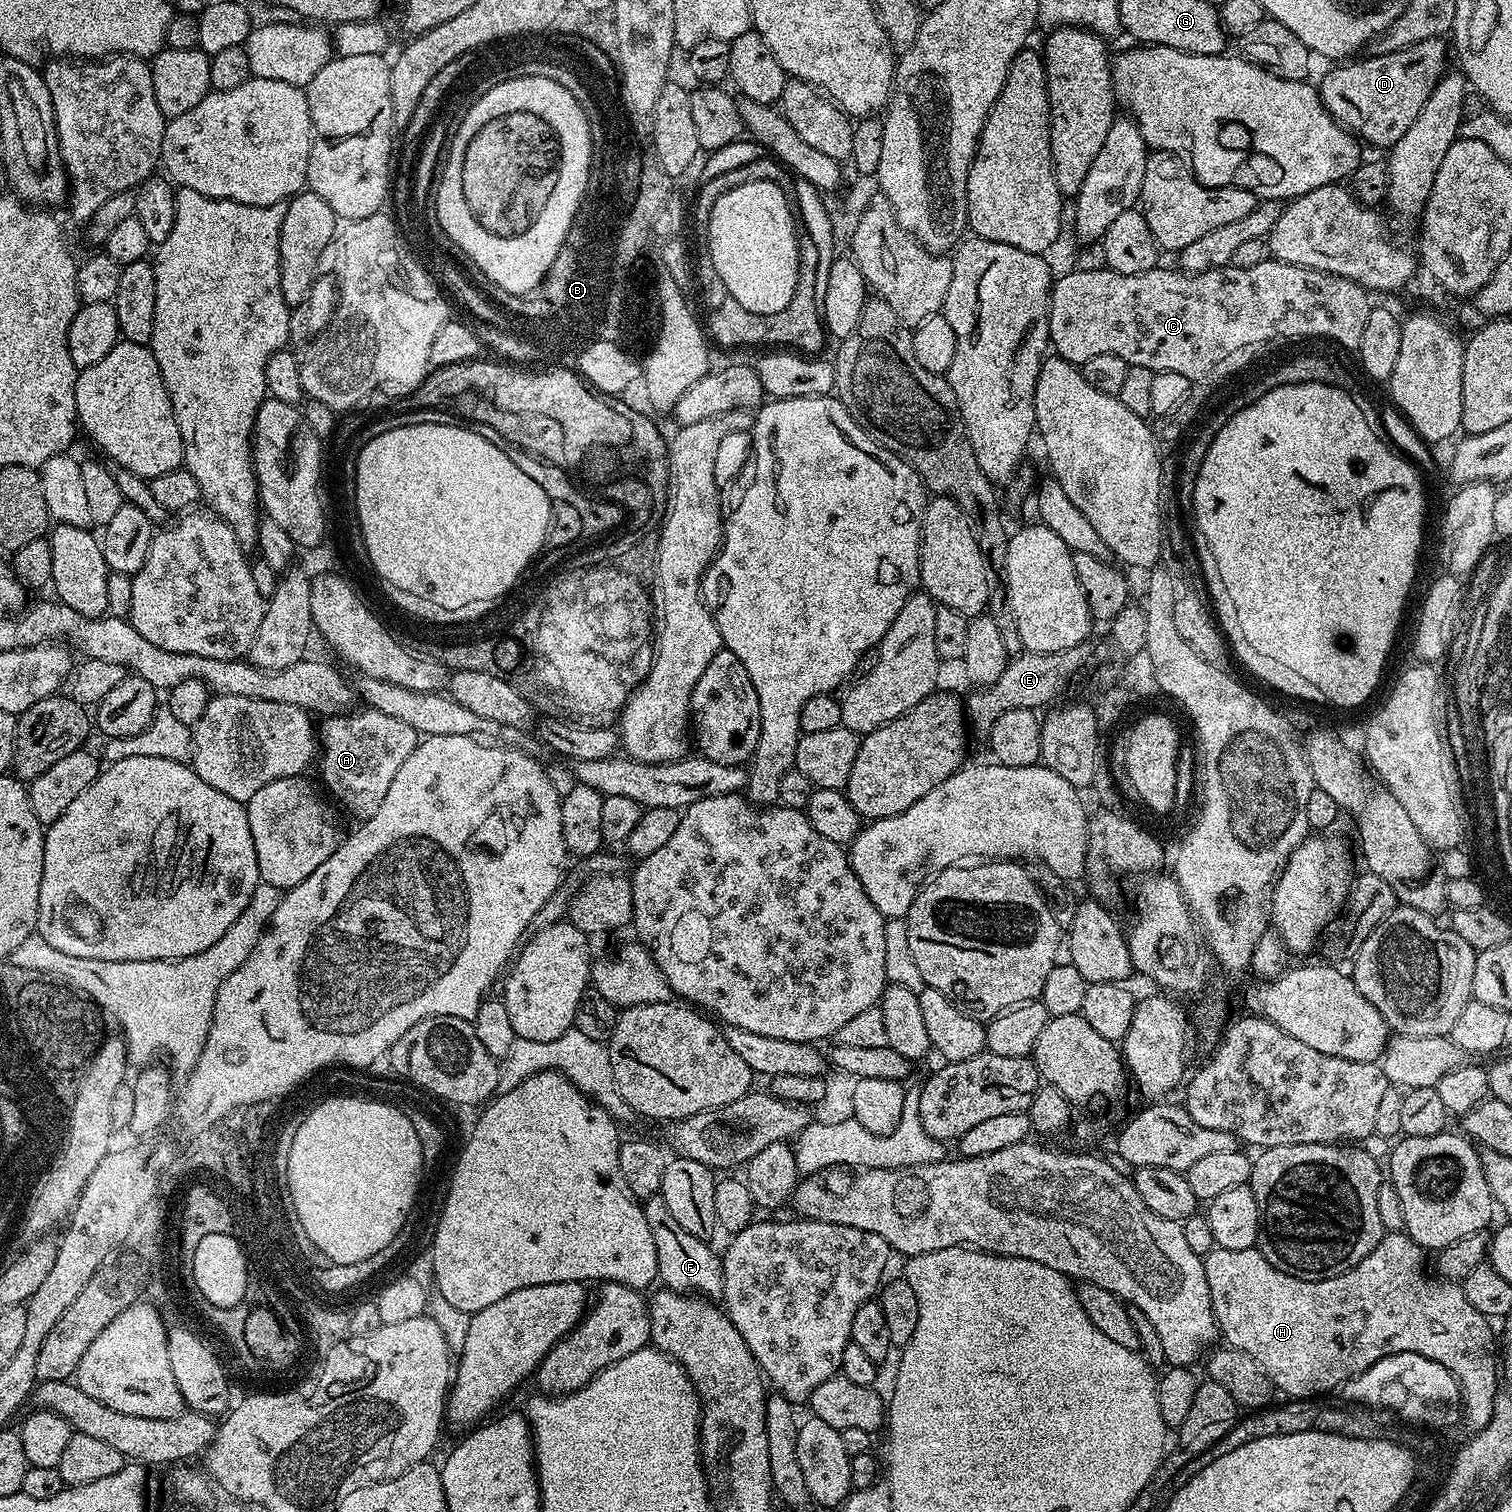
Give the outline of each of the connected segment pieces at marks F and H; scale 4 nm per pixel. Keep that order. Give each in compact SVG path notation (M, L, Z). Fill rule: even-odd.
M658 1194L643 1201L646 1226L654 1234L654 1250L658 1254L658 1280L665 1289L685 1294L699 1294L704 1298L720 1298L724 1294L724 1265L718 1252L709 1241L694 1238L694 1234L682 1230L666 1210L666 1202Z
M1392 1230L1380 1239L1370 1254L1366 1254L1366 1258L1362 1258L1362 1262L1358 1262L1358 1266L1337 1276L1293 1276L1275 1268L1259 1247L1246 1250L1215 1247L1203 1261L1219 1335L1228 1339L1225 1340L1227 1347L1250 1354L1273 1385L1285 1392L1285 1397L1312 1398L1315 1392L1339 1389L1345 1381L1366 1371L1383 1356L1412 1351L1436 1359L1451 1370L1460 1385L1464 1420L1472 1430L1479 1430L1490 1422L1490 1414L1494 1414L1498 1391L1498 1356L1492 1353L1492 1328L1488 1325L1491 1323L1489 1317L1466 1302L1459 1283L1435 1275L1427 1276L1424 1256L1425 1249L1418 1247L1407 1234Z

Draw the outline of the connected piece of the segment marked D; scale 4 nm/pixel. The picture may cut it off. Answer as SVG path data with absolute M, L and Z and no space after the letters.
M1423 40L1409 48L1399 48L1396 52L1375 54L1369 60L1353 59L1351 62L1332 66L1318 83L1320 100L1329 114L1347 128L1353 136L1365 145L1390 150L1402 134L1414 126L1414 118L1422 114L1426 98L1444 77L1450 52L1444 49L1445 41Z

